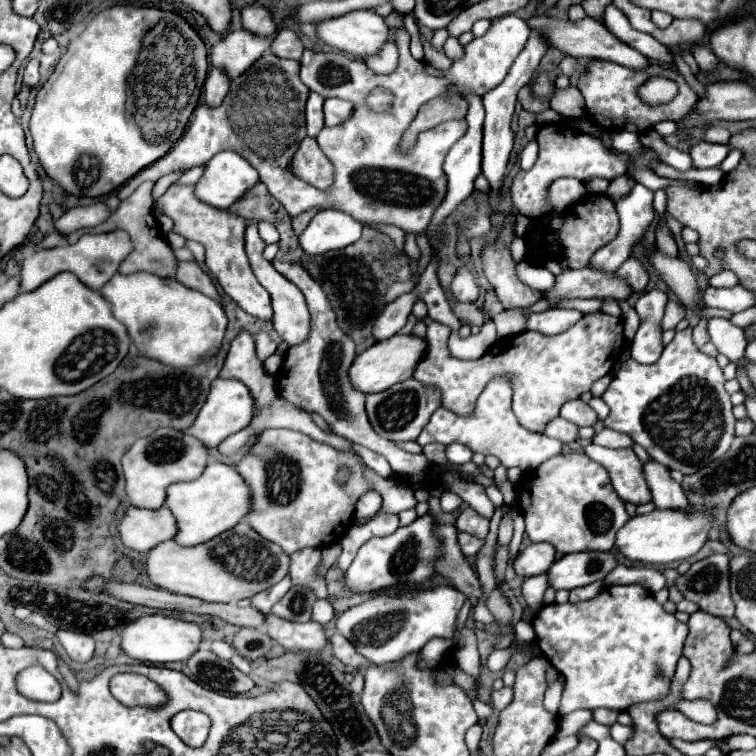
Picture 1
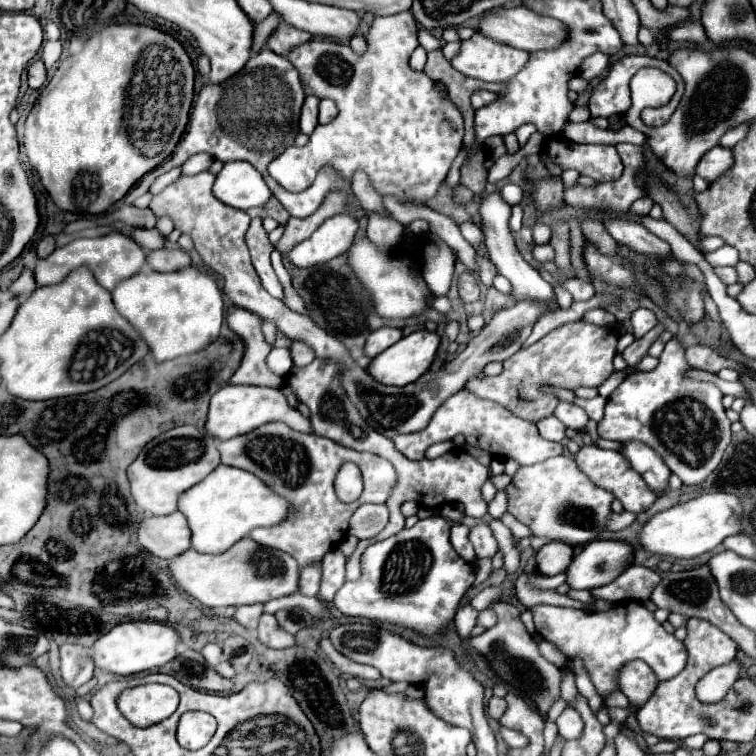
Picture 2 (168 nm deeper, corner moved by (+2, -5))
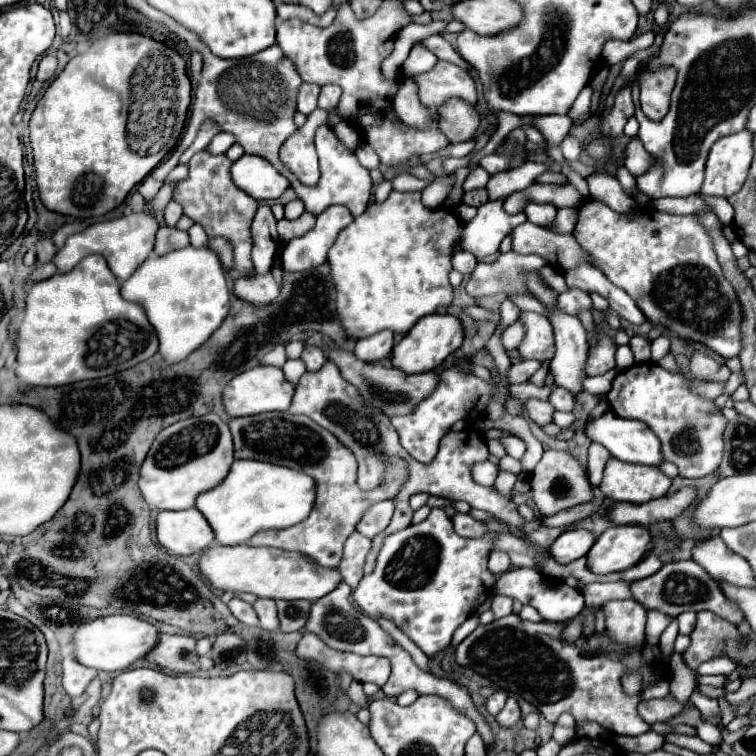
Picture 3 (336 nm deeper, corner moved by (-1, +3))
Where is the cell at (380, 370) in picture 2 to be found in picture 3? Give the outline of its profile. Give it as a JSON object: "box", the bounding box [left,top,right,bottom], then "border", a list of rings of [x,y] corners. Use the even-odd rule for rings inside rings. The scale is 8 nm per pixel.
{"box":[392,313,464,373],"border":[[[434,313],[434,315],[426,315],[422,317],[402,339],[400,343],[394,347],[392,351],[392,363],[396,369],[402,369],[404,373],[426,373],[426,371],[434,371],[438,369],[444,359],[454,353],[456,349],[460,349],[464,341],[464,325],[460,319],[444,313]]]}

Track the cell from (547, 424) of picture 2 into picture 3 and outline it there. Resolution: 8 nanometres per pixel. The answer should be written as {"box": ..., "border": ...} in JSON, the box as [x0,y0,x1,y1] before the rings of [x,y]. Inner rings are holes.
{"box":[524,399,554,425],"border":[[[528,399],[528,401],[524,403],[524,411],[526,411],[528,419],[532,419],[532,421],[538,423],[538,425],[552,423],[554,407],[552,407],[548,401],[542,401],[542,399]]]}

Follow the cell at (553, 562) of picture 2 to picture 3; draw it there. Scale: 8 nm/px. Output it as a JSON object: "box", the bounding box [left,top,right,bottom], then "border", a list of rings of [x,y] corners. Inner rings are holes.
{"box":[550,529,596,563],"border":[[[568,529],[554,541],[550,553],[554,555],[554,559],[558,559],[558,563],[570,563],[574,559],[584,557],[594,543],[596,543],[596,535],[592,531]]]}

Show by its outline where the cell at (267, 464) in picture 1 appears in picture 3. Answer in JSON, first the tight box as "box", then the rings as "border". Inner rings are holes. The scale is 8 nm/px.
{"box":[228,411,406,567],"border":[[[286,411],[284,413],[260,413],[260,415],[230,419],[228,425],[230,425],[232,437],[234,437],[236,459],[256,459],[256,461],[286,465],[286,467],[292,467],[292,469],[302,469],[304,473],[308,473],[316,479],[316,503],[314,503],[314,509],[312,509],[310,517],[306,521],[290,527],[290,529],[258,533],[248,543],[252,547],[276,547],[276,549],[284,549],[284,551],[298,551],[302,555],[310,555],[310,559],[314,559],[318,565],[338,567],[340,559],[342,559],[344,541],[356,531],[356,525],[362,519],[364,511],[378,501],[392,499],[394,493],[398,493],[398,489],[402,487],[402,481],[406,481],[406,463],[398,461],[398,457],[394,457],[394,461],[390,461],[390,467],[386,471],[386,481],[378,489],[372,489],[368,493],[362,491],[356,483],[356,459],[350,453],[350,449],[346,449],[330,431],[322,429],[318,423],[314,423],[306,415],[292,415],[292,413],[286,413]]]}

